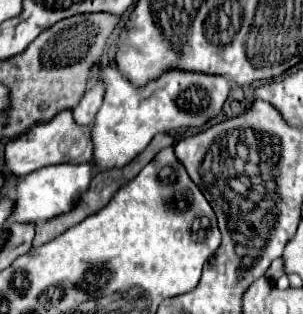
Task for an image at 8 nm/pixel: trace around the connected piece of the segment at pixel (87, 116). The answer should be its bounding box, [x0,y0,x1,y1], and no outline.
[74,81,104,123]

